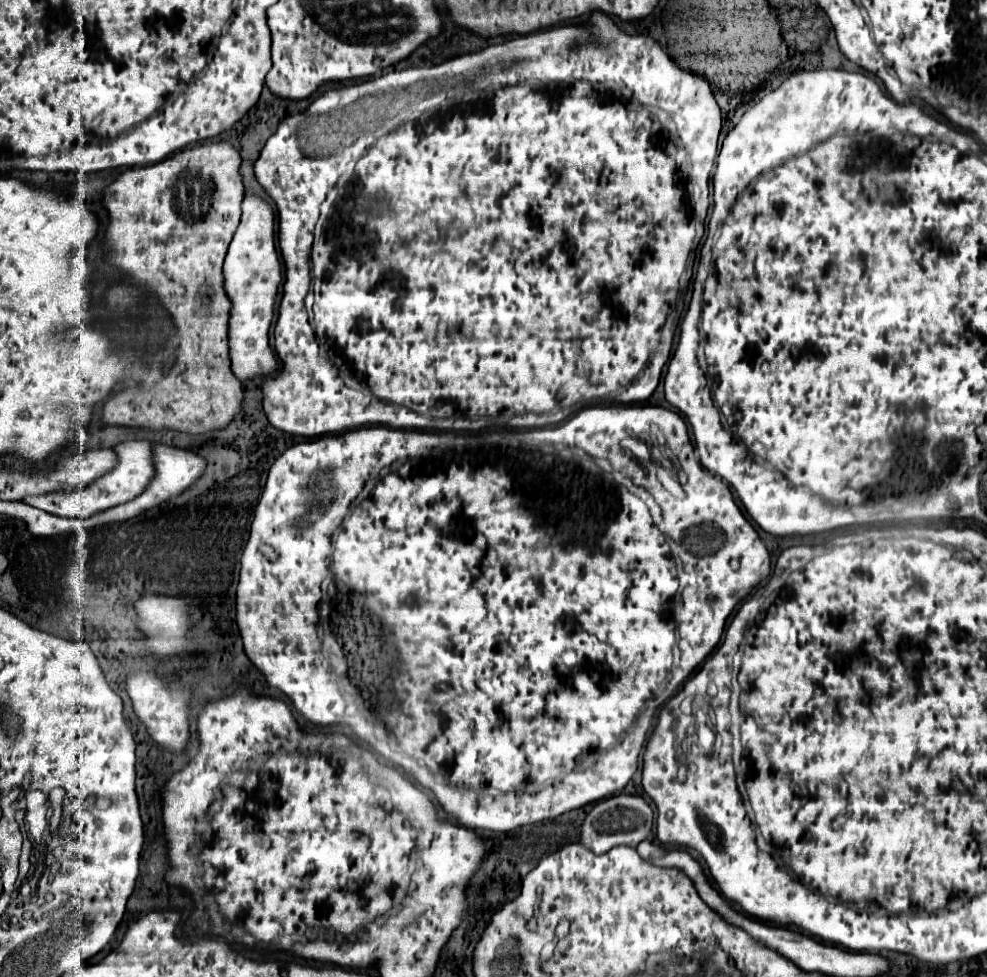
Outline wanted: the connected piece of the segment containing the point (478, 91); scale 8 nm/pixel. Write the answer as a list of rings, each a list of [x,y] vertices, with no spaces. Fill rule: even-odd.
[[[593,14],[591,22],[591,30],[561,26],[547,32],[519,36],[503,44],[487,46],[479,52],[457,56],[435,68],[413,66],[349,86],[331,84],[307,106],[307,110],[285,118],[277,126],[275,134],[267,140],[259,160],[255,162],[255,176],[259,184],[269,192],[279,210],[279,248],[287,270],[279,318],[275,324],[275,352],[283,360],[283,372],[277,378],[267,378],[263,382],[263,410],[271,426],[289,434],[315,438],[323,434],[341,434],[367,424],[413,430],[449,430],[449,426],[441,426],[443,422],[437,420],[451,418],[451,426],[455,426],[455,430],[475,430],[481,428],[481,422],[473,420],[499,414],[505,416],[505,424],[513,428],[541,428],[563,422],[593,402],[631,404],[643,402],[653,394],[671,352],[669,336],[663,336],[661,330],[671,314],[671,306],[679,292],[679,278],[685,270],[687,254],[693,248],[693,208],[699,206],[695,200],[701,198],[701,206],[709,206],[709,176],[717,158],[721,110],[707,80],[679,70],[653,38],[627,36],[605,14]],[[589,34],[599,36],[603,44],[591,44]],[[573,44],[579,44],[579,48],[567,54],[563,48]],[[323,98],[329,98],[329,102],[325,104]],[[311,130],[323,132],[313,138]],[[337,182],[337,198],[327,218],[323,242],[313,244],[319,204]],[[357,248],[361,248],[363,254],[359,254]],[[309,252],[313,260],[315,292],[313,329],[303,304],[311,284]],[[319,346],[331,358],[339,358],[339,368],[333,360],[321,356]]]

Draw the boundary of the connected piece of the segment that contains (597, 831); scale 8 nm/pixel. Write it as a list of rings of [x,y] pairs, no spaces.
[[[619,794],[611,796],[599,804],[593,806],[593,810],[587,814],[581,826],[579,842],[589,848],[595,854],[605,854],[615,846],[637,846],[641,840],[649,836],[653,828],[653,810],[651,806],[641,798],[641,796],[629,796],[629,794]]]

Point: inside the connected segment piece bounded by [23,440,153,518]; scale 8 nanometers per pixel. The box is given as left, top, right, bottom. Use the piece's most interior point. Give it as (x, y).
(133, 469)

